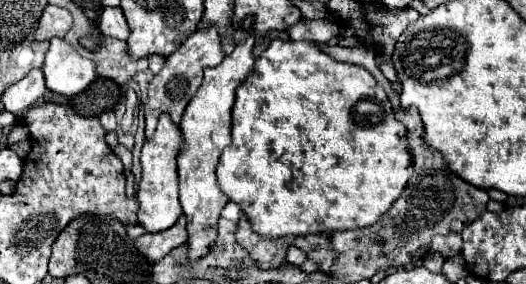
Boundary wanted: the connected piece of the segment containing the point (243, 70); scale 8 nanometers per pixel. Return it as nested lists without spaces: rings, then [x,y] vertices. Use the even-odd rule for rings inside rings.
[[[254,37],[238,43],[236,49],[216,67],[204,71],[204,81],[192,101],[188,103],[180,129],[184,135],[184,147],[178,155],[178,177],[180,177],[180,203],[188,219],[188,243],[190,259],[198,259],[208,253],[210,243],[216,241],[216,221],[228,199],[216,185],[216,165],[222,149],[230,145],[230,113],[236,101],[236,89],[254,73]]]

